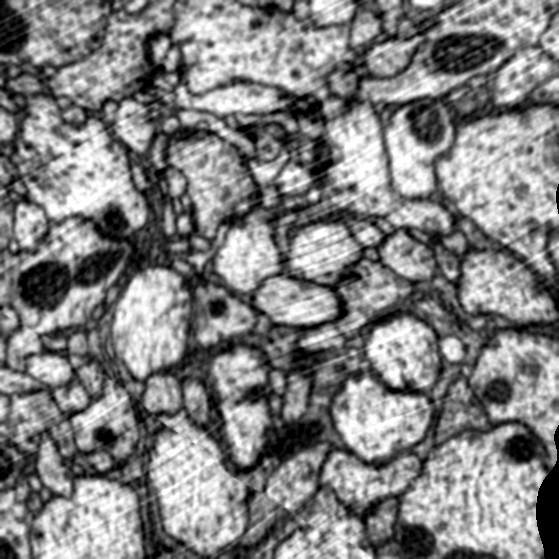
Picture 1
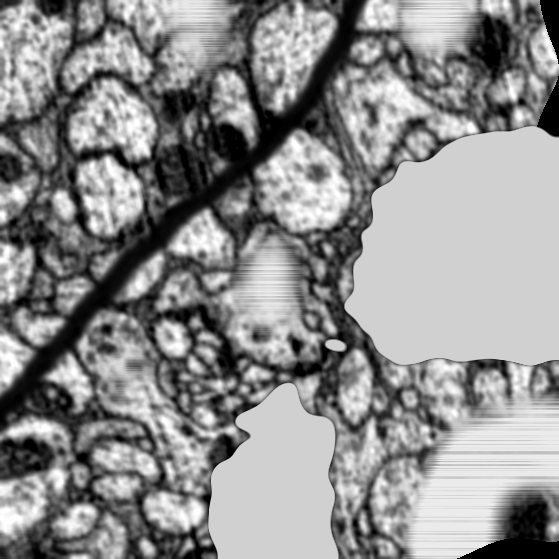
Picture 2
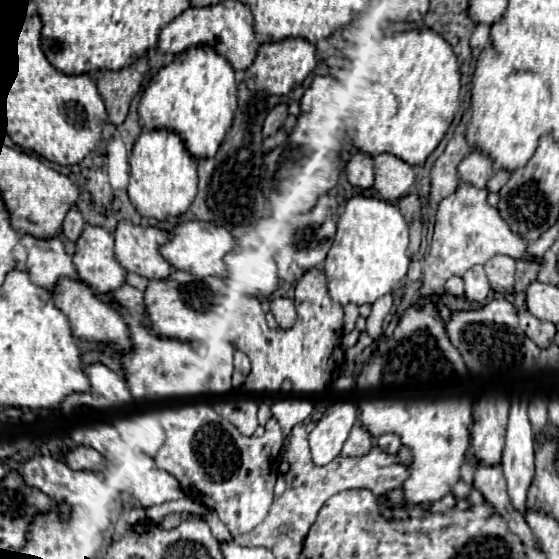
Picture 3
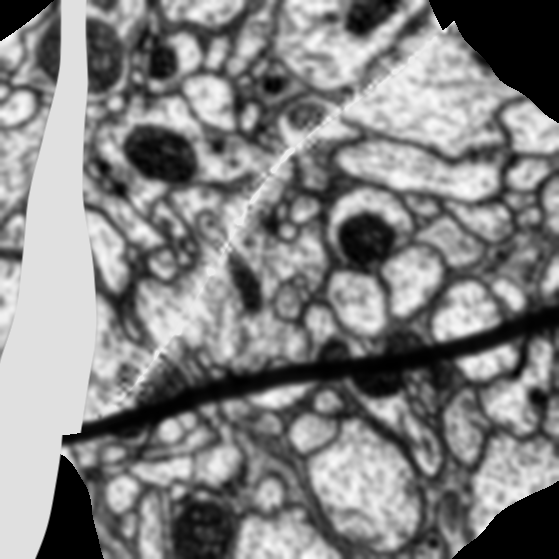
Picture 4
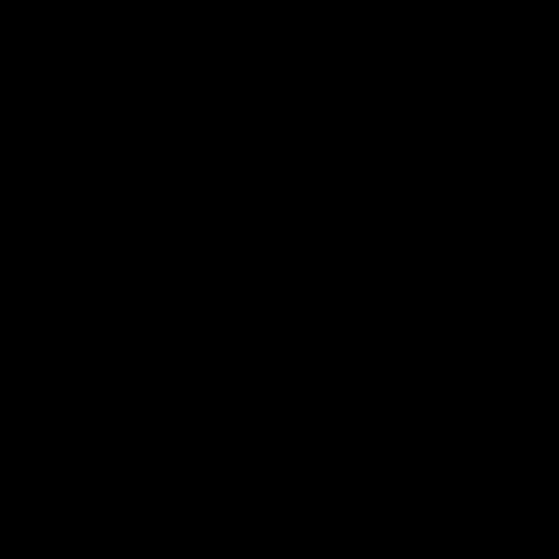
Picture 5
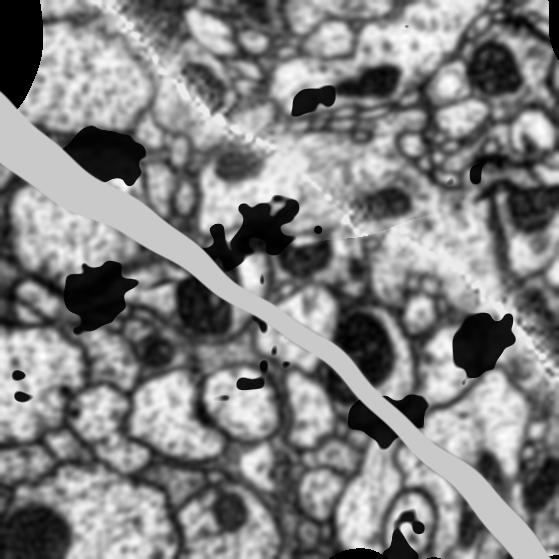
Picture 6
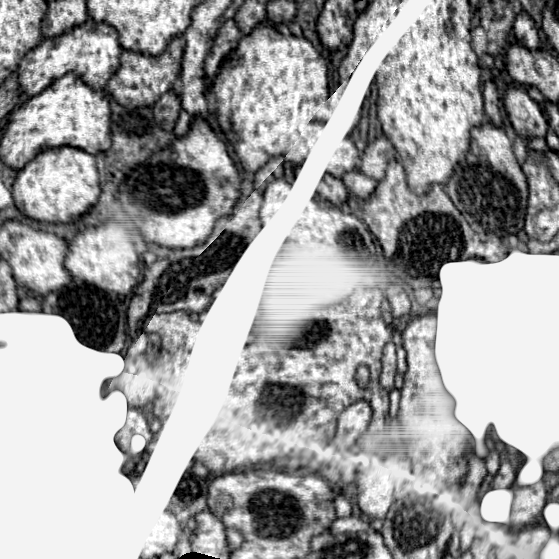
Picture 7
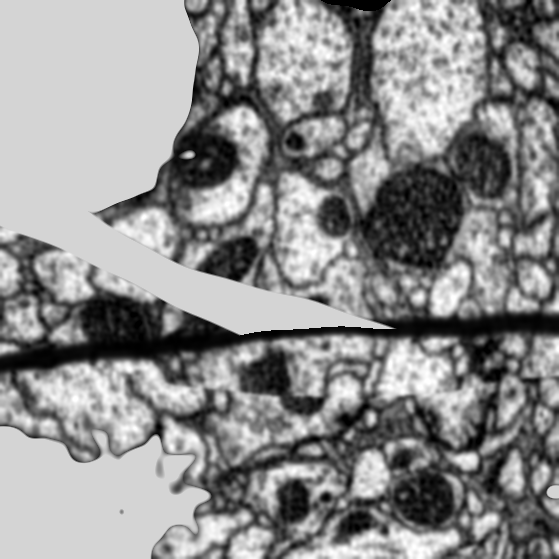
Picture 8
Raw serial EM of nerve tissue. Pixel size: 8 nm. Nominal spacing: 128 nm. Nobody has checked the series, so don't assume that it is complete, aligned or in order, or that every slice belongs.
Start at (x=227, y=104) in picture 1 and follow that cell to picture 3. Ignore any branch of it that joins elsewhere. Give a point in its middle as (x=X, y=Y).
(x=291, y=412)

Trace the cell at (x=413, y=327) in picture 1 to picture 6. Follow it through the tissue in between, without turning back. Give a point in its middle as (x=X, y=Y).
(x=243, y=401)

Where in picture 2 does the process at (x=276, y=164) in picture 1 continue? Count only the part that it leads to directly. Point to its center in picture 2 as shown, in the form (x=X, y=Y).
(x=197, y=368)

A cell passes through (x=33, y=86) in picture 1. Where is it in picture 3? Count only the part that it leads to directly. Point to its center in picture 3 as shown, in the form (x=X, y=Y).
(x=285, y=527)

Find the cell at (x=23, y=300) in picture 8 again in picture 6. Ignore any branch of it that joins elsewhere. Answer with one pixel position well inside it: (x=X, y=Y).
(x=337, y=452)

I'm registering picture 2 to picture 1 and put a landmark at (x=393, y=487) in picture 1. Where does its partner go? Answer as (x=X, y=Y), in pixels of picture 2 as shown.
(x=82, y=56)

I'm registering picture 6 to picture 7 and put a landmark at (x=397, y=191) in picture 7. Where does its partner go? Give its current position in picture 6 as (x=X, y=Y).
(x=173, y=124)

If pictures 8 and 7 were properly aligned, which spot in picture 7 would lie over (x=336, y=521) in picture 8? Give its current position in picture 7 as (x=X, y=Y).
(x=331, y=544)

